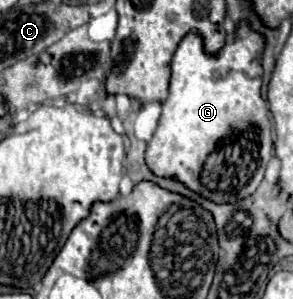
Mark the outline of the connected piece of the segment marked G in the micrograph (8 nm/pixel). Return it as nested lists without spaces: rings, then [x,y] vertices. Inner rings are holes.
[[[246,25],[236,31],[236,41],[232,45],[224,45],[216,57],[204,53],[202,39],[196,33],[188,33],[182,39],[170,65],[172,79],[168,99],[162,105],[158,129],[146,147],[146,165],[156,177],[176,179],[190,191],[204,199],[212,199],[214,203],[242,201],[258,189],[272,157],[272,127],[266,101],[260,95],[262,65],[258,63],[258,55],[262,49],[264,37],[252,33]]]

